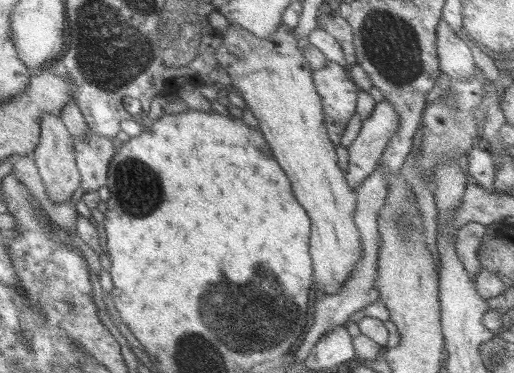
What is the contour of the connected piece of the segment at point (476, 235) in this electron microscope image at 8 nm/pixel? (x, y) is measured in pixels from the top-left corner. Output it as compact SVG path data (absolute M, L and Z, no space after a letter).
M471 222L457 230L453 241L455 253L461 259L465 270L473 279L473 283L475 283L475 276L482 269L478 252L484 235L485 226Z

